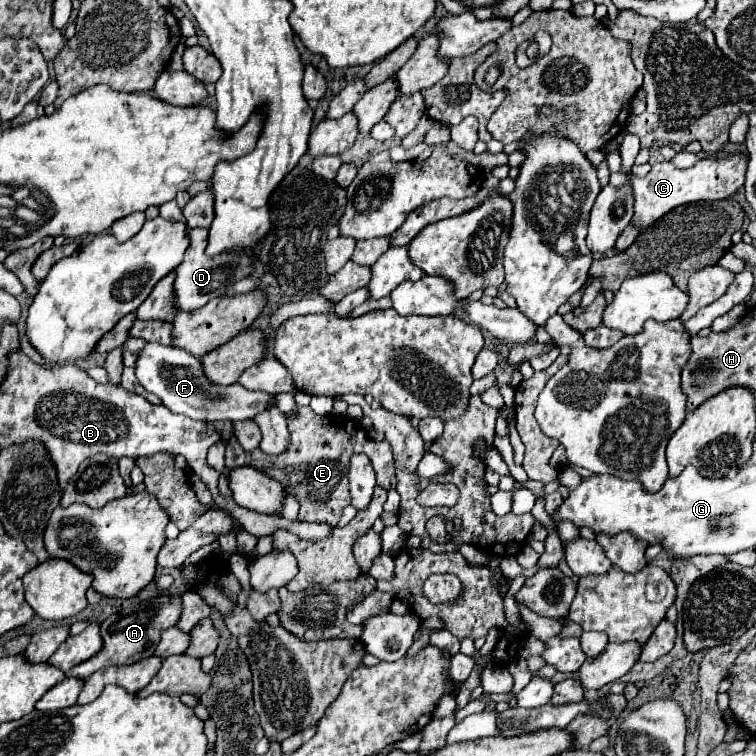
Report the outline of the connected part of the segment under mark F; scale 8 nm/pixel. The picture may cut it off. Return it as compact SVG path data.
M146 342L136 360L136 378L152 394L156 394L168 410L174 414L186 414L190 418L216 422L216 420L252 420L256 414L276 406L272 394L264 391L250 391L238 384L214 386L206 382L202 374L202 364L192 354L178 350L174 346L164 346L158 342Z

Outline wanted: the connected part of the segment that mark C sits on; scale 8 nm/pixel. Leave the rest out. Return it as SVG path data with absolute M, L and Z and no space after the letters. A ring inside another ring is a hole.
M734 154L726 158L700 160L692 168L670 168L670 162L660 162L660 164L654 164L652 170L644 178L638 178L629 172L627 175L634 188L634 198L636 198L636 212L630 224L636 226L638 230L644 230L652 226L660 216L668 214L670 210L682 204L724 200L732 196L738 188L742 188L746 166L748 166L746 158L742 154Z

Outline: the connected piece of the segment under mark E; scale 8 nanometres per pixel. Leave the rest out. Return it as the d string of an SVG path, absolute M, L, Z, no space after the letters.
M310 406L298 408L298 418L288 418L288 430L290 430L290 450L286 454L280 454L278 458L270 458L268 454L262 454L262 450L254 450L246 454L242 446L238 446L238 440L232 436L226 442L226 468L240 468L240 466L252 466L266 476L282 482L290 494L294 494L300 502L298 520L302 522L326 522L328 526L336 526L340 520L340 512L350 504L350 492L348 492L348 480L346 480L346 468L350 468L350 456L356 452L366 455L379 455L371 457L377 476L377 485L392 490L396 488L396 470L394 470L394 458L390 444L374 442L366 428L362 428L358 422L350 420L348 416L318 416Z

